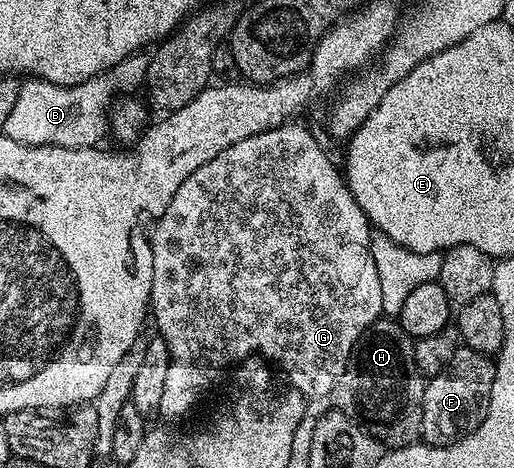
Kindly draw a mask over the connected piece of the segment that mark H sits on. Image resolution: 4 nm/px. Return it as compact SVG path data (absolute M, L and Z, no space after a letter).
M378 320L365 329L365 333L355 344L343 376L337 381L335 394L336 397L341 397L340 409L354 422L358 422L367 433L378 438L385 448L411 446L421 438L426 379L413 363L413 343L414 339L410 338L407 332L403 332L400 322Z

